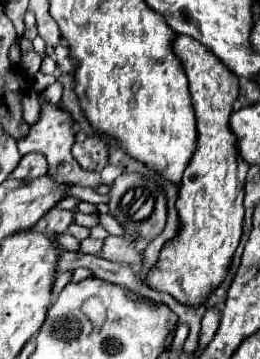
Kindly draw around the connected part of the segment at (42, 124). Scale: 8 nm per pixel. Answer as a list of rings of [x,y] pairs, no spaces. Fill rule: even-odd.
[[[44,104],[42,106],[42,116],[38,120],[38,124],[30,126],[30,132],[26,138],[22,138],[18,142],[18,150],[20,154],[30,154],[30,152],[40,152],[46,156],[48,160],[48,174],[52,174],[52,178],[56,178],[58,182],[68,182],[68,184],[78,184],[78,186],[90,186],[90,188],[98,188],[102,182],[98,172],[86,172],[80,168],[80,164],[74,160],[74,156],[70,154],[70,148],[74,144],[74,132],[72,132],[74,120],[70,116],[68,110],[60,108],[58,104]]]

